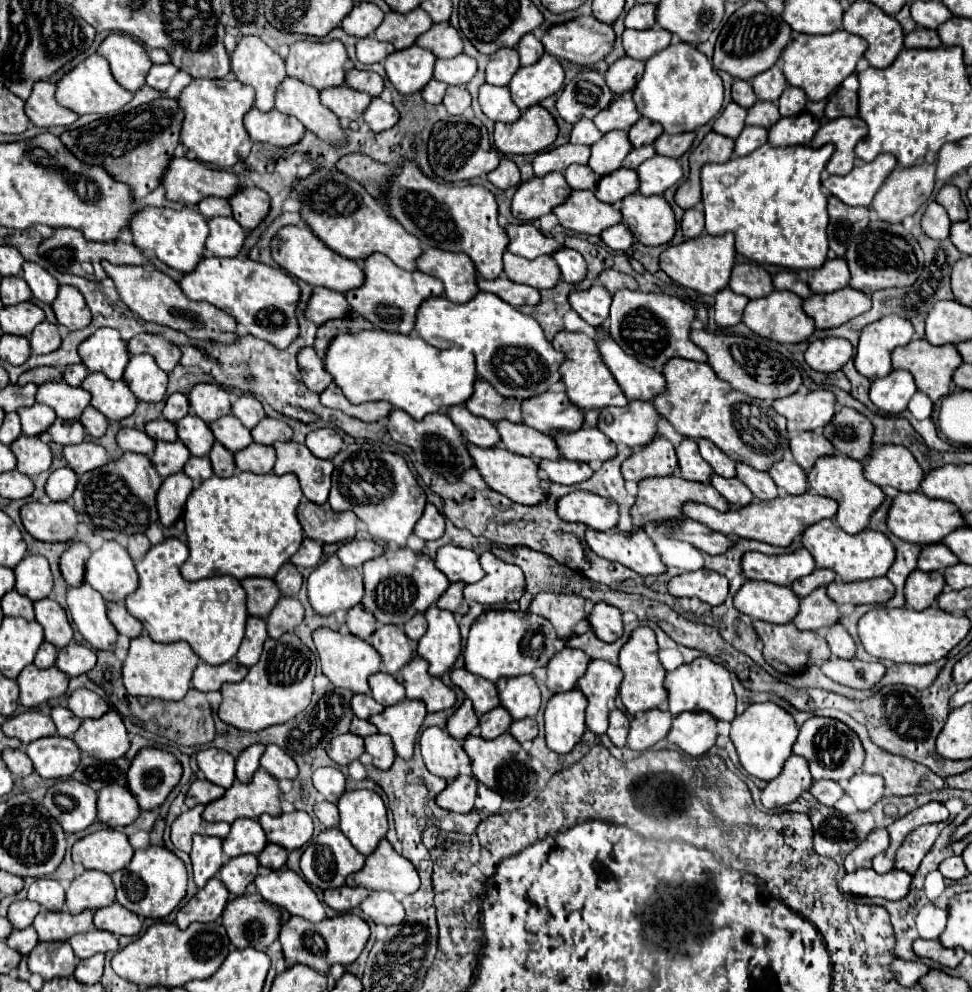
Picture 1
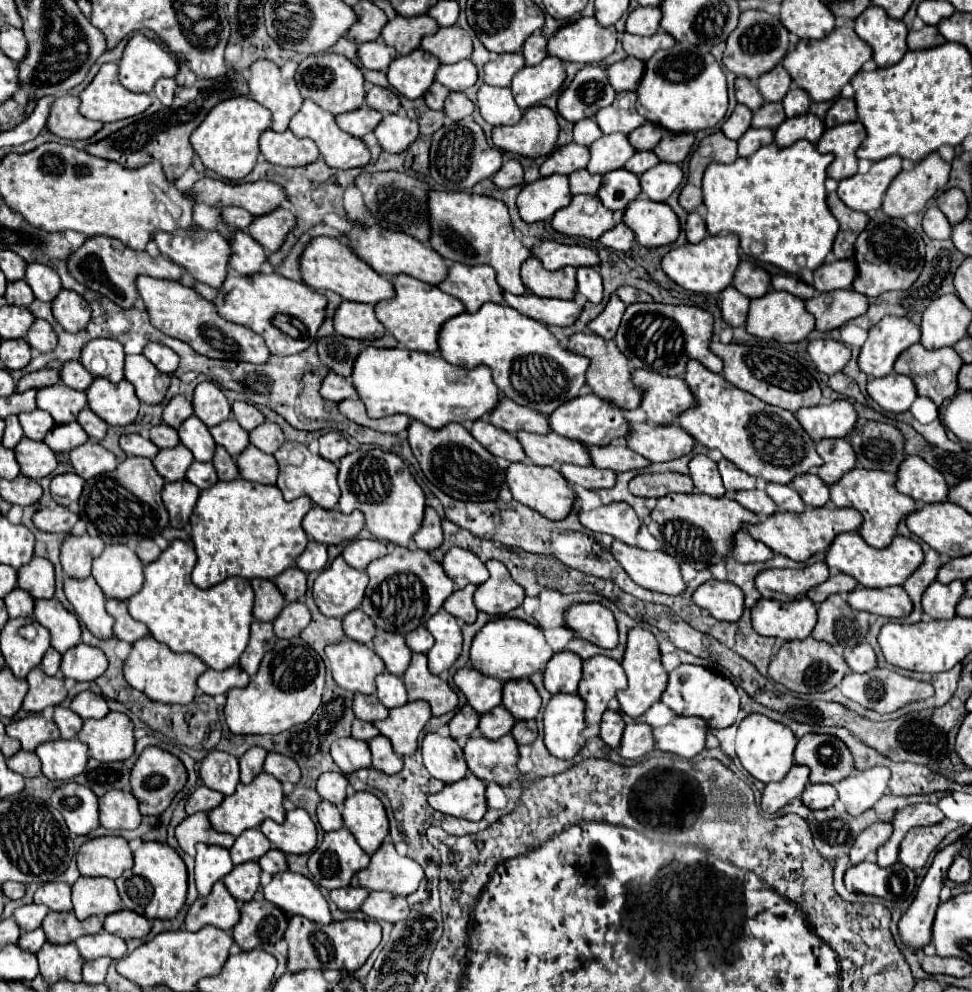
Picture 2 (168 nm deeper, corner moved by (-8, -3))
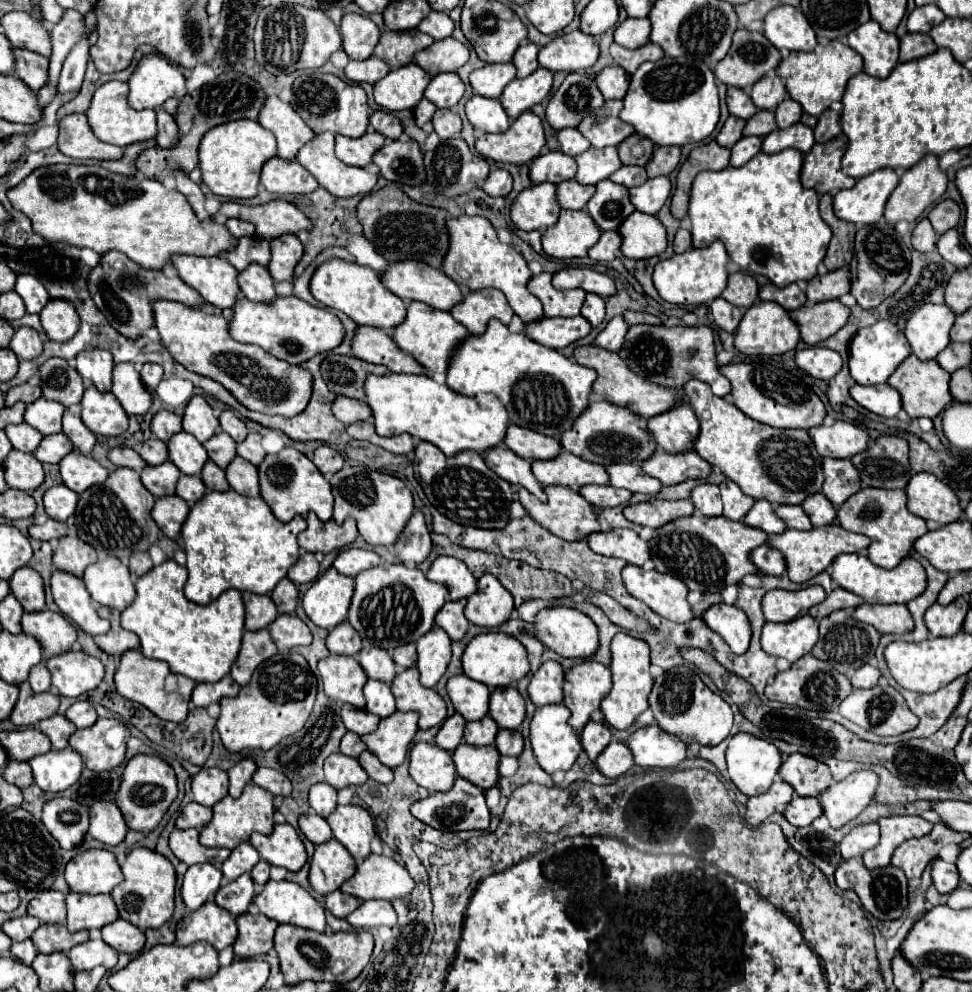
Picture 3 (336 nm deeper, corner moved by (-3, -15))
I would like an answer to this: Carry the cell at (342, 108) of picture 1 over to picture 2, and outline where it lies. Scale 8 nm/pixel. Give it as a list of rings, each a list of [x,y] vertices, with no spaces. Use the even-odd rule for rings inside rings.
[[[367,105],[361,107],[361,111],[349,111],[345,115],[337,115],[337,125],[341,131],[363,139],[367,133],[375,131],[375,127],[381,123],[383,115],[369,109]]]

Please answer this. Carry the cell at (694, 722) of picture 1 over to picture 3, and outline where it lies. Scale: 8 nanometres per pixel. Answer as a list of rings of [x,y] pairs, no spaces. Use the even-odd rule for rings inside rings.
[[[650,725],[638,729],[630,739],[626,739],[636,765],[640,767],[658,767],[658,769],[674,769],[686,759],[688,745],[672,735],[664,733],[658,725]]]

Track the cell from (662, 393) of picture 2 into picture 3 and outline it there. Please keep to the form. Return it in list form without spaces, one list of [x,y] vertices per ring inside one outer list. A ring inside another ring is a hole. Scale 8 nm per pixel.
[[[684,401],[676,403],[666,413],[648,419],[648,431],[656,439],[658,447],[662,447],[668,453],[692,449],[692,439],[696,439],[698,429],[698,419],[692,407]]]

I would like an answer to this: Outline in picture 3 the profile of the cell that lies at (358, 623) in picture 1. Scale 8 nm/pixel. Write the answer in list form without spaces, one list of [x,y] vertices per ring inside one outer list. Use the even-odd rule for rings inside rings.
[[[344,621],[344,623],[336,625],[334,629],[330,629],[328,639],[326,639],[326,647],[330,649],[330,653],[356,657],[362,649],[362,639],[356,633],[356,629],[348,621]]]

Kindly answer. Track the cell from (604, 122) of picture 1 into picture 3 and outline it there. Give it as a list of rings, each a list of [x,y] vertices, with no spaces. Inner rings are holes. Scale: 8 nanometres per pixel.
[[[606,101],[598,111],[586,115],[580,121],[578,131],[592,143],[592,147],[596,147],[596,149],[602,149],[608,145],[616,147],[628,135],[634,133],[632,125],[624,123],[618,117],[620,107],[622,107],[622,101]]]

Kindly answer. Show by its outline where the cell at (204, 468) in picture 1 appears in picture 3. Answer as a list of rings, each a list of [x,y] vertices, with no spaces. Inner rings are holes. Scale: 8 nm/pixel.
[[[182,475],[178,479],[178,485],[176,485],[176,495],[182,497],[186,503],[194,505],[196,501],[200,501],[206,493],[206,487],[204,487],[204,481],[200,477],[194,477],[194,475]]]

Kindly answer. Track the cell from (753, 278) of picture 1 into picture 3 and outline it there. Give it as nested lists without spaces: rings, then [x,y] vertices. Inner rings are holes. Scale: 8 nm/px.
[[[732,273],[722,297],[740,309],[748,309],[758,301],[758,283],[748,273]]]

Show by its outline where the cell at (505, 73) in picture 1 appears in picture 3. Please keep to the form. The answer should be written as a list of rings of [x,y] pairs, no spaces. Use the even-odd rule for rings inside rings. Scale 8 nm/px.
[[[496,63],[484,65],[470,73],[470,85],[474,93],[482,97],[500,97],[504,87],[516,77],[516,67],[512,63]]]

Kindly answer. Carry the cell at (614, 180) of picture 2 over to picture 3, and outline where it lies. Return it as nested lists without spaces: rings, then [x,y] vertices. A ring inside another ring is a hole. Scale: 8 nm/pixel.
[[[604,179],[596,185],[596,193],[588,201],[586,211],[592,215],[598,227],[606,231],[618,229],[620,223],[634,211],[634,205],[624,185],[616,185],[610,179]]]

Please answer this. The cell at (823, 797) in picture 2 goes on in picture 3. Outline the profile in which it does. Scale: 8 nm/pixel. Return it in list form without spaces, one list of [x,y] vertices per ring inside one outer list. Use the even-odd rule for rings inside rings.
[[[794,797],[784,811],[784,817],[796,827],[806,827],[820,815],[820,801],[816,797]]]

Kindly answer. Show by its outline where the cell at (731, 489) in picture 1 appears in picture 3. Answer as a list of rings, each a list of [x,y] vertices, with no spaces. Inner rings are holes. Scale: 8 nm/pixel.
[[[760,499],[752,505],[752,509],[748,511],[748,515],[744,517],[744,523],[748,527],[756,527],[756,529],[762,529],[766,531],[768,535],[772,533],[782,533],[786,529],[786,525],[774,515],[772,511],[772,503]]]

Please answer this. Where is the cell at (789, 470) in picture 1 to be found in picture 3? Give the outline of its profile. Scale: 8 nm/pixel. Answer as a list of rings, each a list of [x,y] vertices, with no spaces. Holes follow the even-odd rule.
[[[816,493],[816,495],[810,495],[808,499],[804,499],[802,509],[806,511],[806,515],[810,517],[814,527],[830,525],[830,523],[836,521],[836,509],[834,509],[834,505],[828,503],[828,499],[822,493]]]

